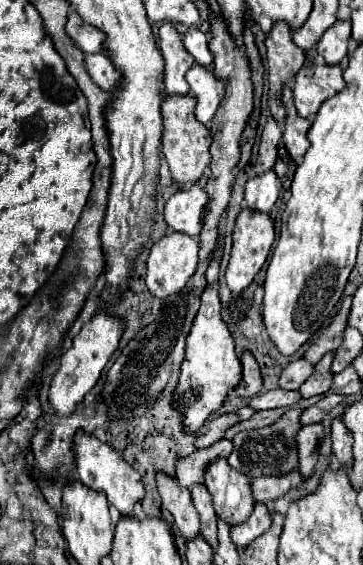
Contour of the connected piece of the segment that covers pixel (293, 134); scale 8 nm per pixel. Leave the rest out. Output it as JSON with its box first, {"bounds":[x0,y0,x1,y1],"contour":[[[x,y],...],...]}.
{"bounds":[282,85,310,159],"contour":[[[290,85],[284,87],[282,91],[282,103],[286,107],[286,129],[284,129],[284,145],[288,149],[288,153],[292,155],[292,159],[298,159],[302,157],[308,147],[310,147],[310,141],[306,137],[308,129],[310,129],[310,121],[308,119],[302,119],[298,113],[296,113],[296,107],[294,107],[294,101],[292,101],[292,89]]]}

